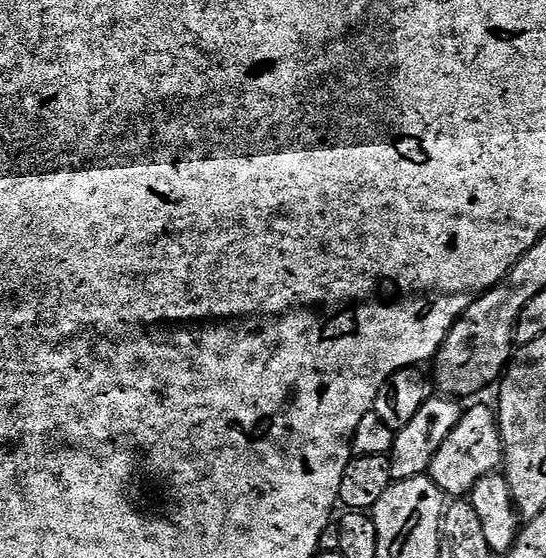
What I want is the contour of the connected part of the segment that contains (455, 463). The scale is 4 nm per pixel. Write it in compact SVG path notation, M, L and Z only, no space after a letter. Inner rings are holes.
M473 407L462 414L457 428L443 441L435 461L431 461L427 472L433 484L449 497L465 497L472 492L474 485L488 475L494 474L503 463L501 429L497 426L494 408Z

